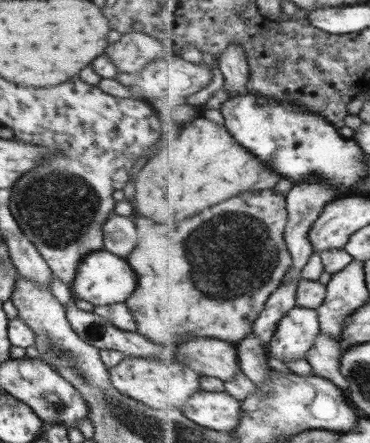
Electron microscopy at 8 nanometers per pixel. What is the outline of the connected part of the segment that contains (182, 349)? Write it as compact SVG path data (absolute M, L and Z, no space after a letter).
M194 338L178 346L178 362L204 376L232 380L239 366L238 345L216 338Z

